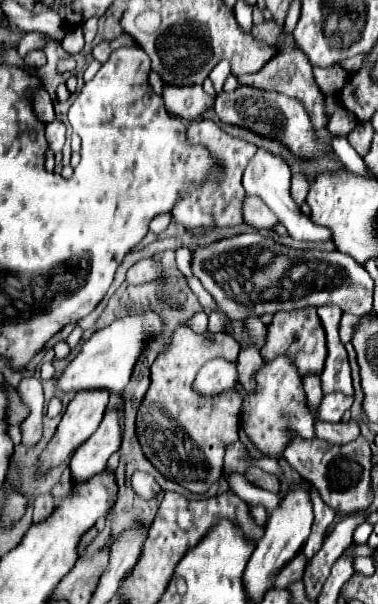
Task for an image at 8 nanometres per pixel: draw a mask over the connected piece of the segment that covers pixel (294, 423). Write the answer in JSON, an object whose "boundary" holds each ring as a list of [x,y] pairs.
{"boundary":[[[277,357],[273,361],[267,361],[267,365],[257,375],[257,393],[247,395],[241,413],[245,415],[247,435],[269,457],[281,457],[285,445],[293,435],[299,435],[303,439],[315,437],[315,427],[313,427],[315,417],[307,407],[305,391],[297,375],[297,369],[287,357]]]}

